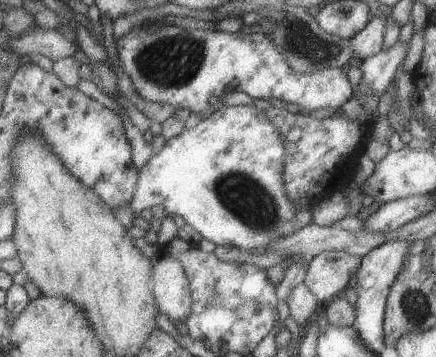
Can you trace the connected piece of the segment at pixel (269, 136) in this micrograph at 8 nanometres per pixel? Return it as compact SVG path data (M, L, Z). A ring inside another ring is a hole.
M226 103L200 120L194 128L182 130L170 138L161 150L151 154L142 168L136 168L136 187L129 206L136 216L145 208L160 206L164 209L166 215L162 218L162 227L157 234L157 244L160 247L177 237L172 216L179 216L202 238L215 245L236 247L244 252L265 253L271 241L298 229L294 224L297 210L291 206L282 187L284 152L279 133L268 123L262 110L252 105L231 106Z

